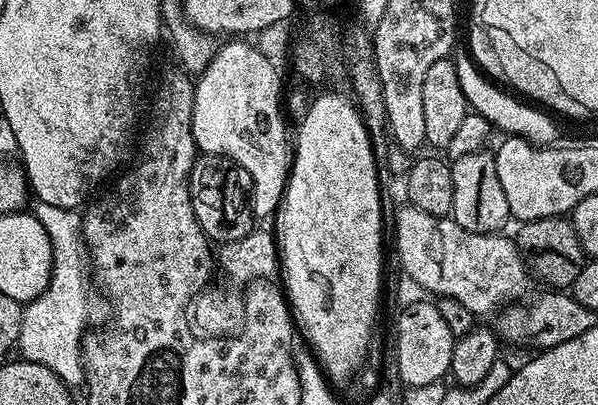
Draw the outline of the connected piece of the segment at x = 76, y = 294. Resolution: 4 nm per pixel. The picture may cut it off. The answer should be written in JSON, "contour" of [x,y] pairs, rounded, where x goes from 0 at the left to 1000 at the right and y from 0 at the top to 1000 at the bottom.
{"contour":[[[59,499],[55,509],[54,526],[67,546],[67,556],[74,556],[74,575],[80,575],[80,595],[87,595],[87,674],[80,714],[74,714],[67,733],[60,733],[37,760],[28,864],[37,867],[35,884],[42,894],[87,911],[87,921],[94,921],[94,931],[100,931],[100,941],[107,941],[112,958],[124,960],[124,953],[129,946],[132,953],[140,936],[137,842],[152,805],[149,798],[157,778],[157,728],[161,731],[159,711],[154,706],[154,662],[144,627],[144,600],[137,590],[137,531],[129,519],[79,501]]]}

